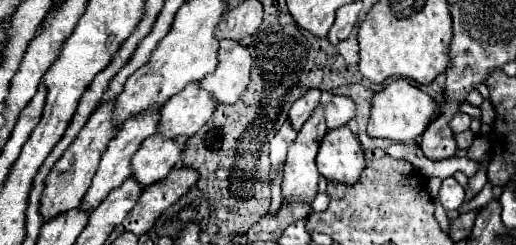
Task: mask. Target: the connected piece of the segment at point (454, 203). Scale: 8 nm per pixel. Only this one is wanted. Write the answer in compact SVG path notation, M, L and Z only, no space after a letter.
M448 177L448 179L442 181L438 199L442 201L442 205L444 205L446 211L458 209L462 205L462 201L464 201L464 189L462 189L462 185L454 177Z

